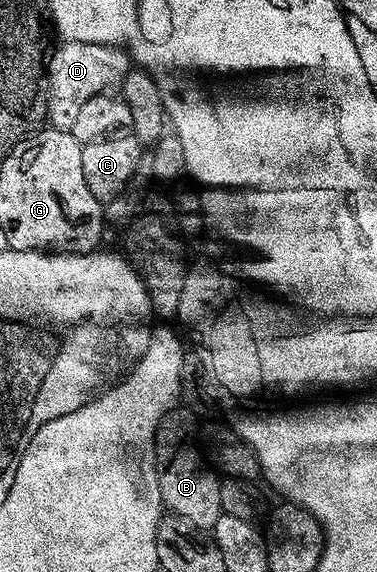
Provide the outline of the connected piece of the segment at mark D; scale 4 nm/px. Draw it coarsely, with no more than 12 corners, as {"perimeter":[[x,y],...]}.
{"perimeter":[[68,41],[48,58],[46,116],[68,131],[88,99],[121,86],[126,50]]}

